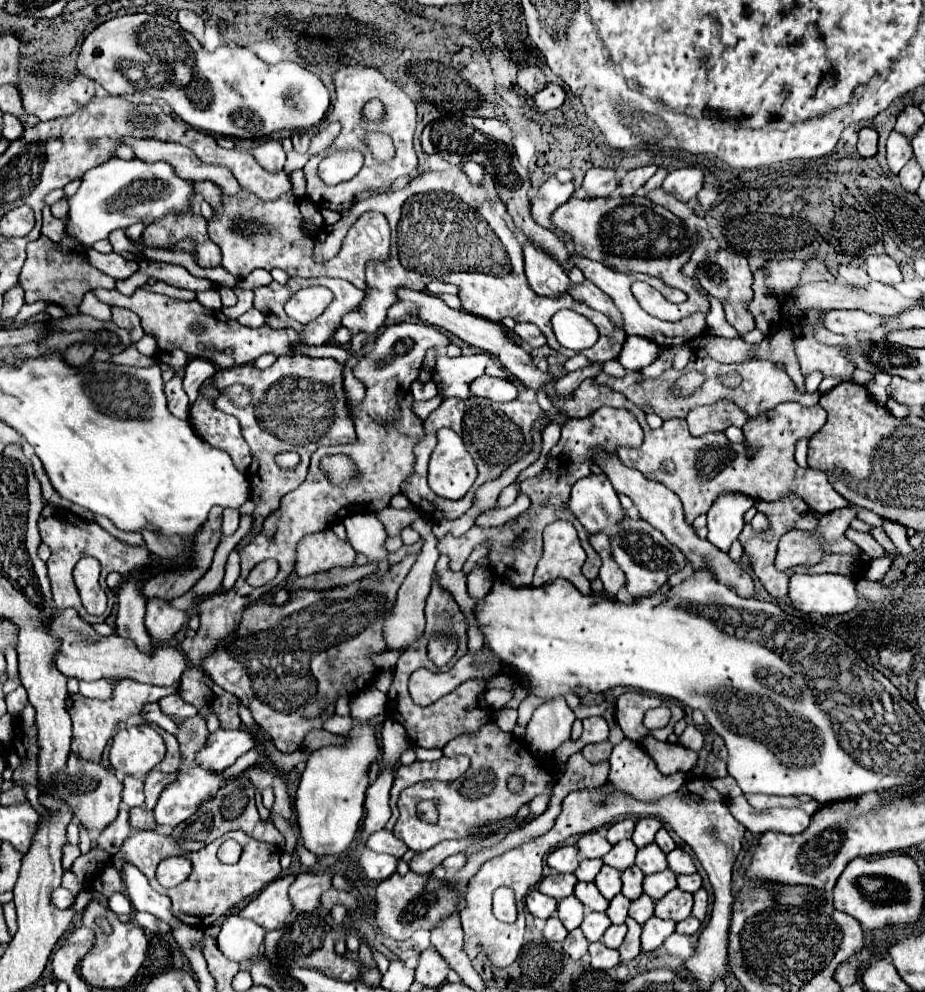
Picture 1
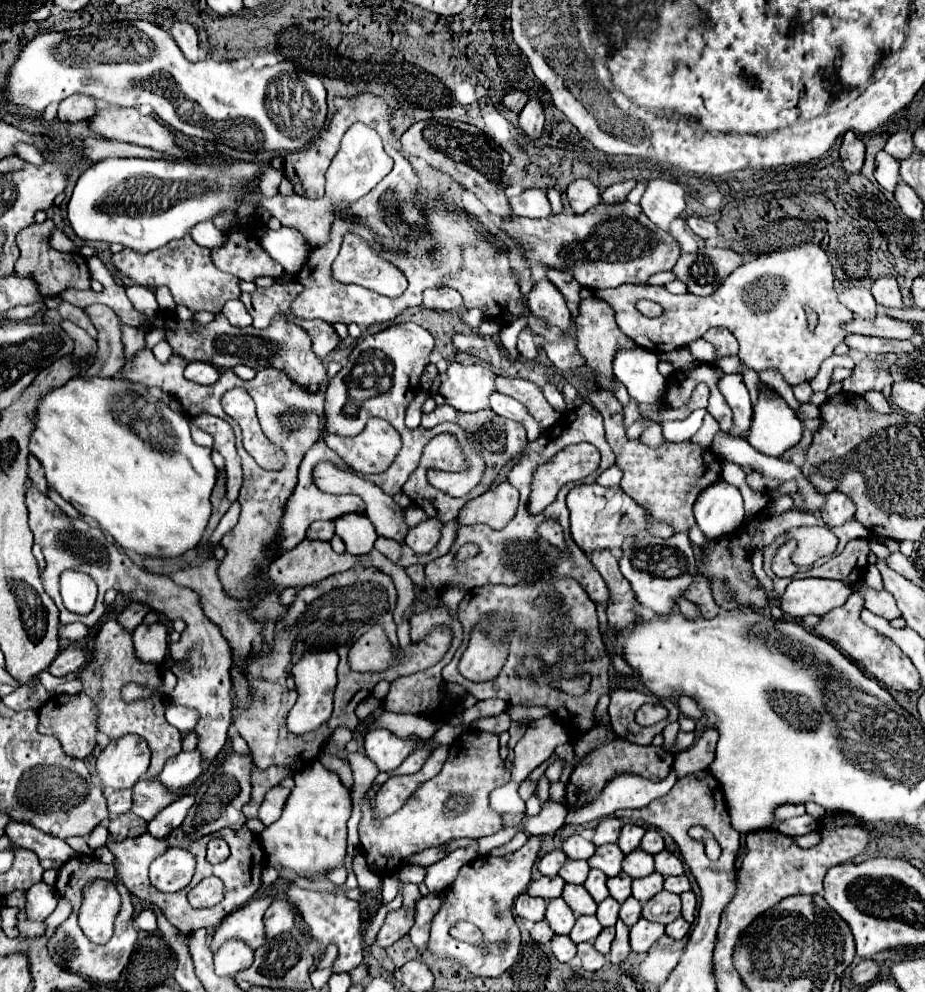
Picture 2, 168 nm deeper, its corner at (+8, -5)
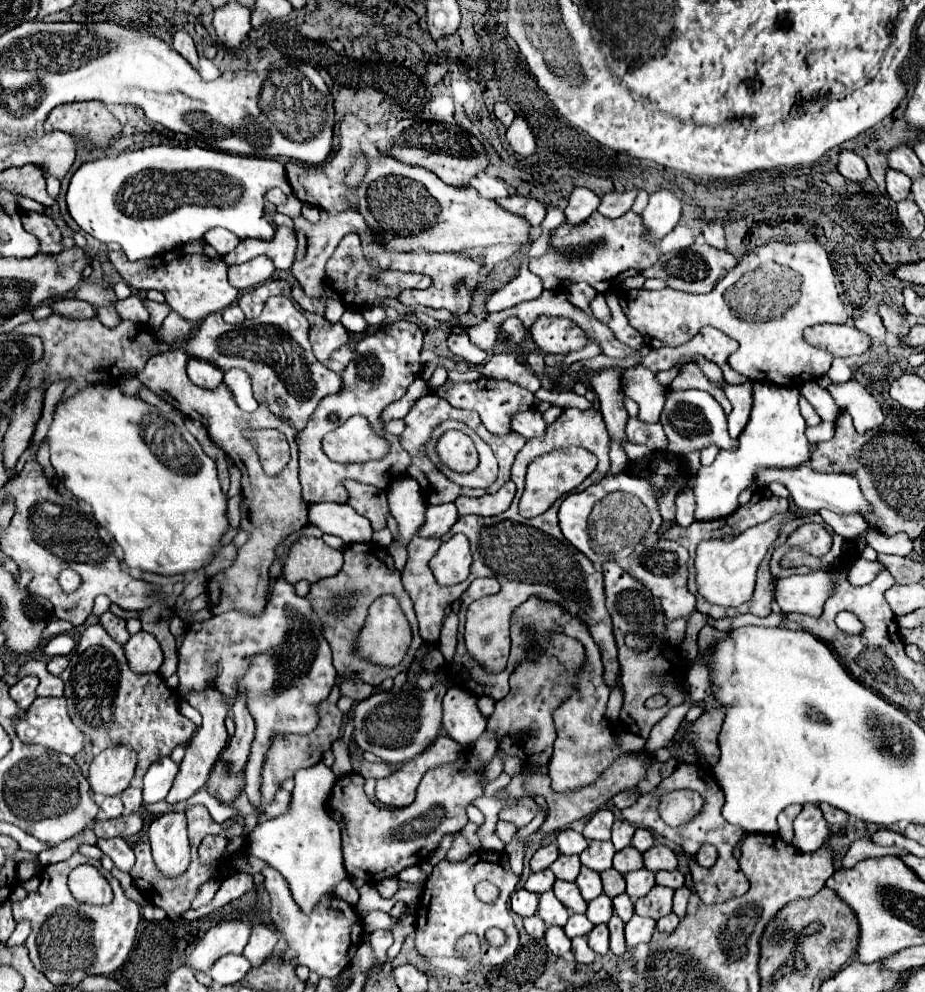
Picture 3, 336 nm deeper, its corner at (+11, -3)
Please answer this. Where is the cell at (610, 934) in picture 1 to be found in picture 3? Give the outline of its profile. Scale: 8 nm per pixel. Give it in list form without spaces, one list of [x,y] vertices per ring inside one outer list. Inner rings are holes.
[[[595,925],[595,929],[589,933],[589,947],[599,953],[605,955],[609,951],[609,931],[607,925]]]

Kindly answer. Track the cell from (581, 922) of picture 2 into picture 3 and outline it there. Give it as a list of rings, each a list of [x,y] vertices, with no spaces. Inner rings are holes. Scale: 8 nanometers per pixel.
[[[571,915],[563,929],[565,929],[565,935],[569,935],[573,939],[577,935],[589,935],[593,927],[595,925],[587,919],[587,915]]]

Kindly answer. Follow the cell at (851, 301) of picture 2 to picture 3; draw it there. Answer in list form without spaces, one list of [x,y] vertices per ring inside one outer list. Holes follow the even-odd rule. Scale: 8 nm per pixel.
[[[861,307],[861,309],[857,309],[855,315],[853,315],[853,325],[855,325],[859,331],[867,333],[871,339],[875,339],[875,341],[879,341],[879,343],[885,343],[885,327],[883,327],[883,323],[881,323],[879,313],[867,311],[867,309]]]

